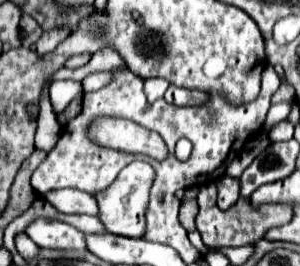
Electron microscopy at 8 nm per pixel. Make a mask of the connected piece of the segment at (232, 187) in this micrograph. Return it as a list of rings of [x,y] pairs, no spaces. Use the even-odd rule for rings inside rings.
[[[221,177],[217,181],[217,189],[219,189],[219,199],[217,205],[221,209],[227,209],[235,203],[235,199],[239,199],[239,179],[231,179],[231,177]]]

